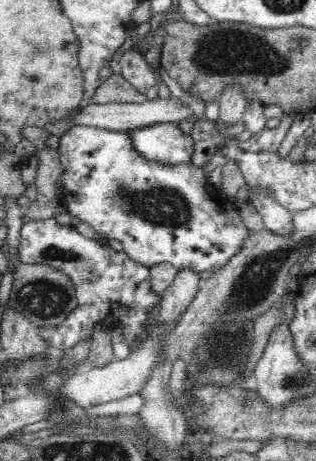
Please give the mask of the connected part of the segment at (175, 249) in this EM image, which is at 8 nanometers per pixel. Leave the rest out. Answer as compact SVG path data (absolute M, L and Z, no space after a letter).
M72 125L60 137L59 143L61 146L58 153L61 154L62 164L59 191L67 204L68 213L92 226L107 239L121 242L123 250L132 261L149 268L171 263L180 271L215 273L239 256L246 247L252 232L245 227L237 209L233 213L223 213L223 207L227 207L227 197L217 191L203 170L195 164L159 165L137 151L131 133L99 126Z

